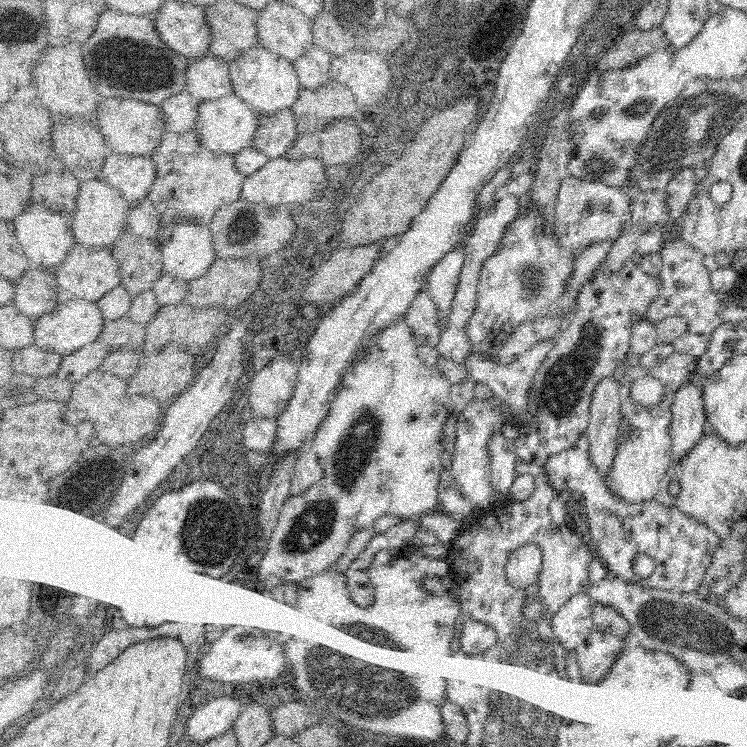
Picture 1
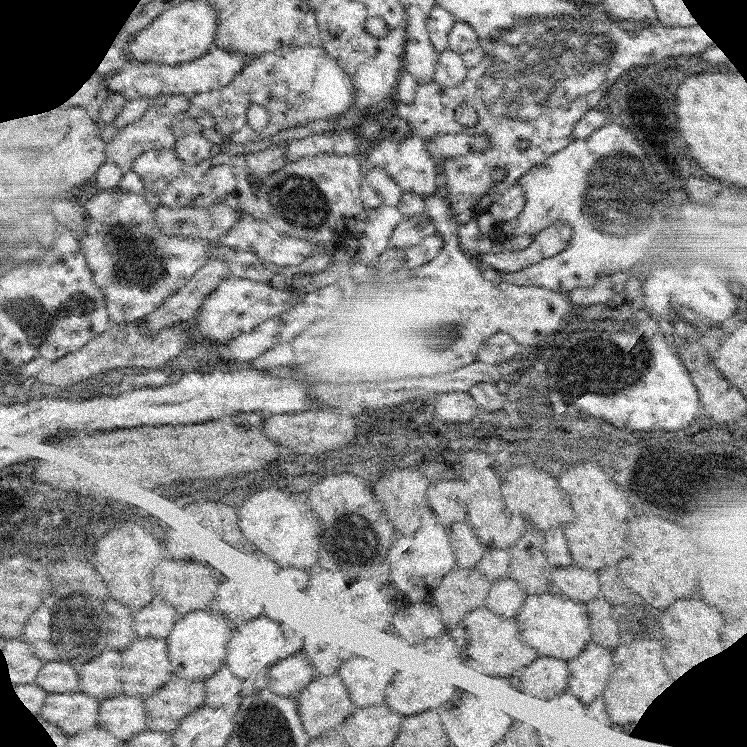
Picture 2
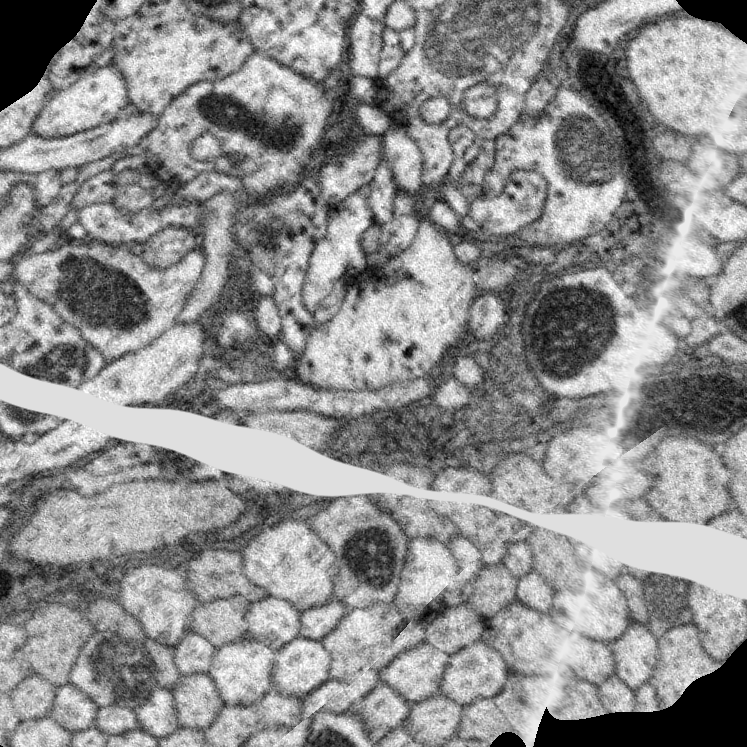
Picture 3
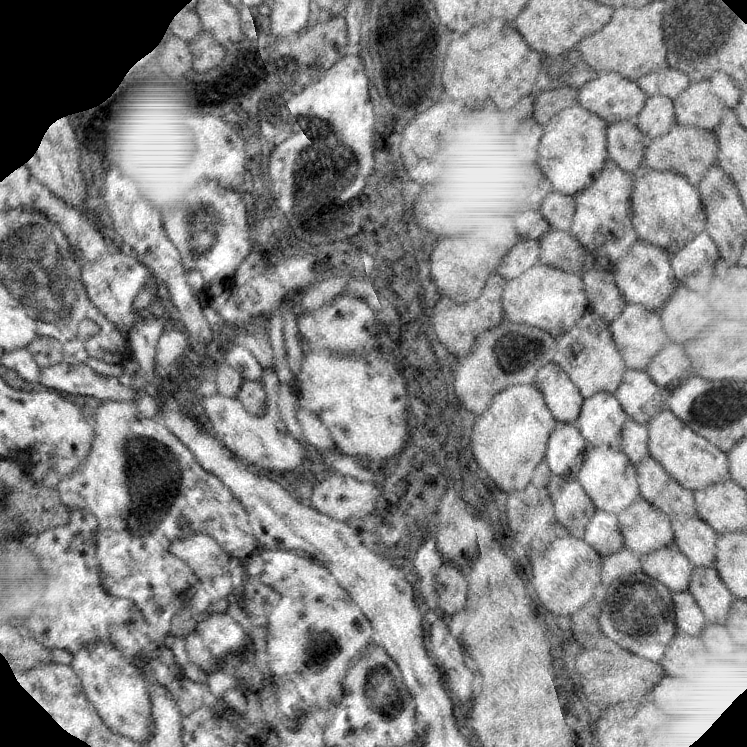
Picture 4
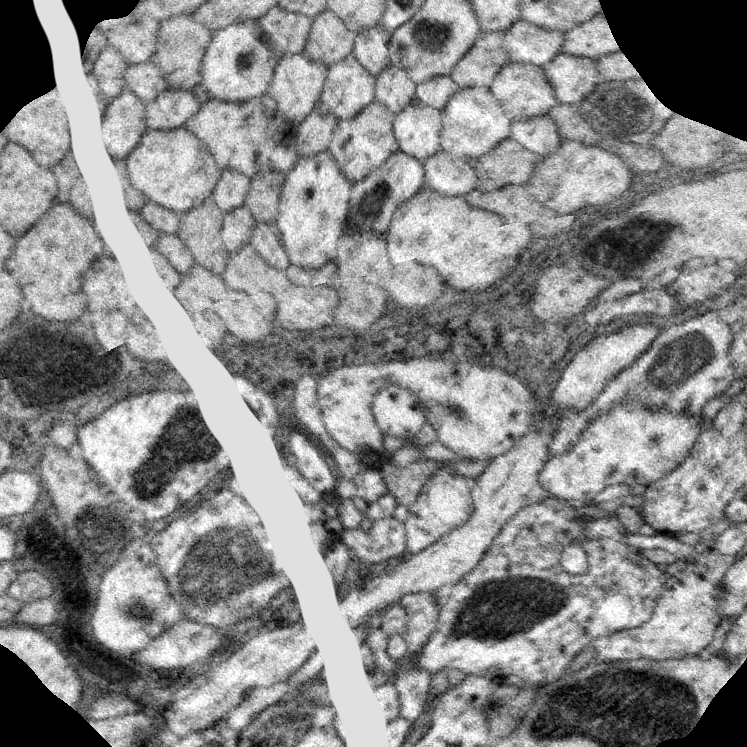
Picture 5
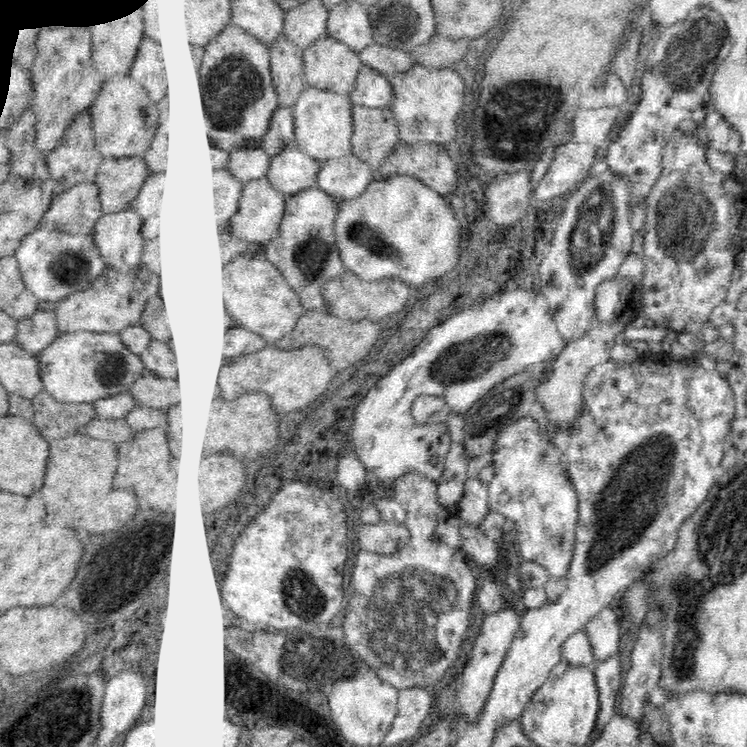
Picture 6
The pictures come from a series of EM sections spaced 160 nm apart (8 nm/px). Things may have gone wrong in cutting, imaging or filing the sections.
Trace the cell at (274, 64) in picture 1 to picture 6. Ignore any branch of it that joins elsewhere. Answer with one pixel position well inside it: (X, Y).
(323, 123)

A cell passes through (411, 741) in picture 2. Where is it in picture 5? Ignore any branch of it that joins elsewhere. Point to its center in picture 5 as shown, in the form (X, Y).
(280, 32)

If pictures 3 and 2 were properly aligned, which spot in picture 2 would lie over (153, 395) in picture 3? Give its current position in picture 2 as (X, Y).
(155, 359)

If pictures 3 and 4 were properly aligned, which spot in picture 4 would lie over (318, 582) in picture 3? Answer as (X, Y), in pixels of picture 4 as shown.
(542, 402)

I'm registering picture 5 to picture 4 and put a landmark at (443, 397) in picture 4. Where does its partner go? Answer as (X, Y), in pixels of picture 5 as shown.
(419, 304)

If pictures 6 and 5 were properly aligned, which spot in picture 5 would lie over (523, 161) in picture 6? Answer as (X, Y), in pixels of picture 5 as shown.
(646, 272)

